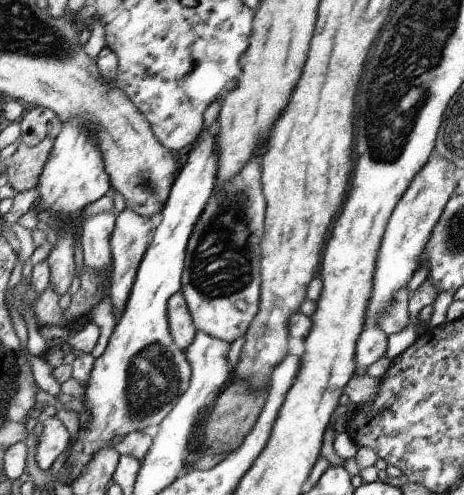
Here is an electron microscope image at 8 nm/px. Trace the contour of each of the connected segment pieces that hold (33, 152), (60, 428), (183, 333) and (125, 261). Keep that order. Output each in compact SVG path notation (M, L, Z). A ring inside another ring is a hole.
M50 136L32 147L20 142L18 150L6 159L4 179L17 194L36 188L53 148L52 139Z
M56 418L44 420L44 430L40 434L40 442L36 447L36 461L40 469L46 470L52 467L55 460L66 451L71 444L71 438L63 422Z
M176 292L169 301L169 329L178 348L185 351L195 340L194 327L182 292Z
M125 209L118 214L115 220L115 228L111 235L110 250L112 254L112 280L108 294L110 296L110 304L114 308L116 318L120 318L124 314L126 302L130 298L132 286L138 272L138 268L142 263L142 258L149 248L148 232L152 230L151 218L144 218L133 212L131 209Z

